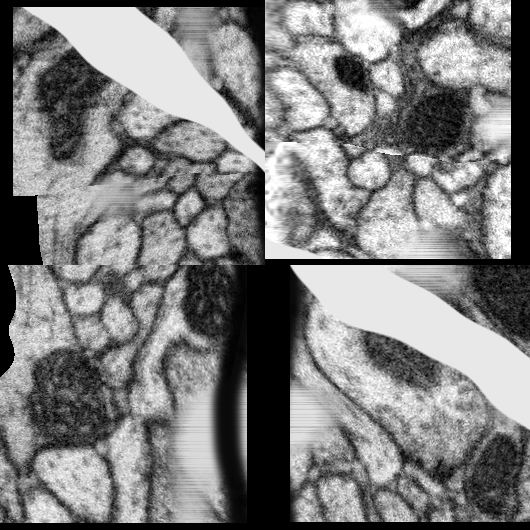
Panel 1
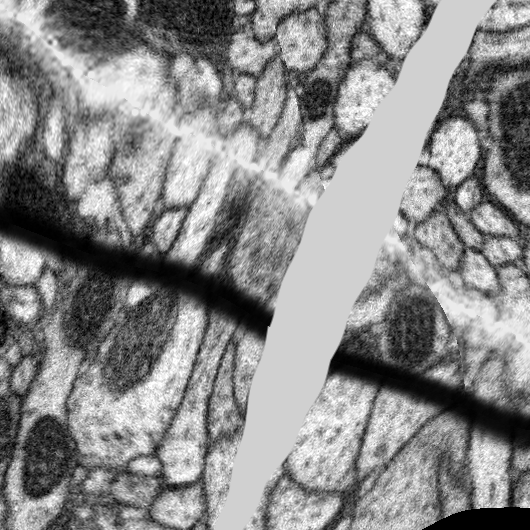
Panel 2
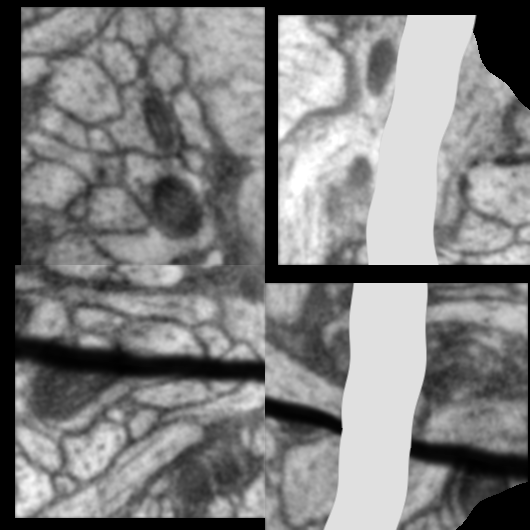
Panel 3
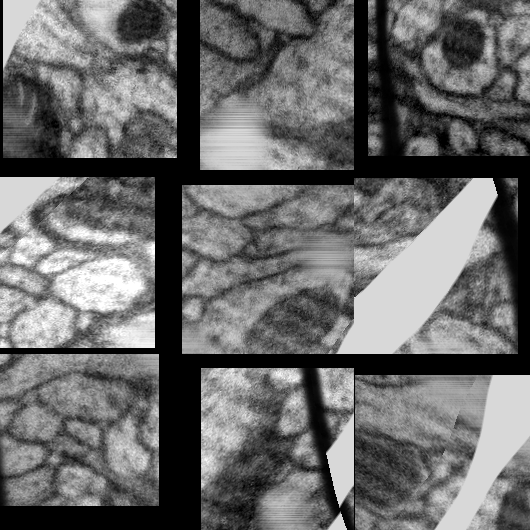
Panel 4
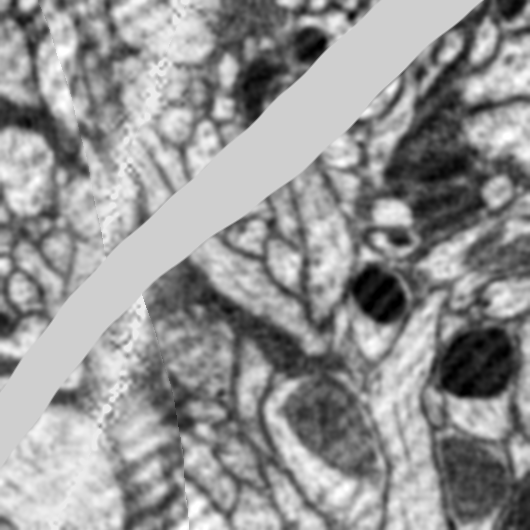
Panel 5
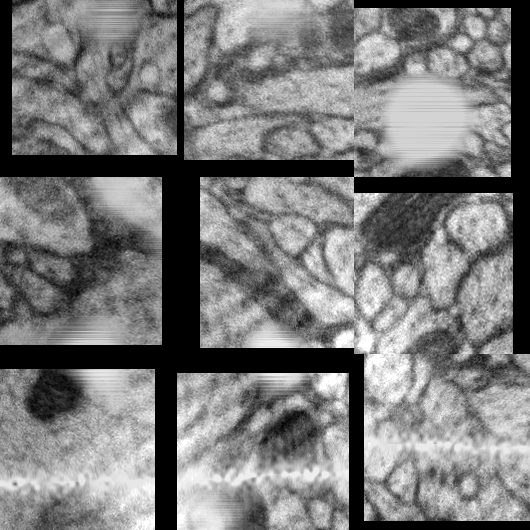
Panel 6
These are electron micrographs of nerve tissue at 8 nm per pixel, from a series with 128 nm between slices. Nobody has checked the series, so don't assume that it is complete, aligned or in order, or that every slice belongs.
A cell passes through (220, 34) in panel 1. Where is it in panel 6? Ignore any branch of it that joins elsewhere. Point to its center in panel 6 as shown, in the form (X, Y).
(513, 410)

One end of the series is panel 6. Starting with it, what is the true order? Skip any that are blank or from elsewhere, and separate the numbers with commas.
6, 3, 5, 4, 2, 1

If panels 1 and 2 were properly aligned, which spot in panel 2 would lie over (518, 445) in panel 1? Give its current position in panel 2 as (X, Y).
(29, 423)

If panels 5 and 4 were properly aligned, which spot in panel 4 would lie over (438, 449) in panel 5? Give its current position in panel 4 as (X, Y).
(404, 453)

